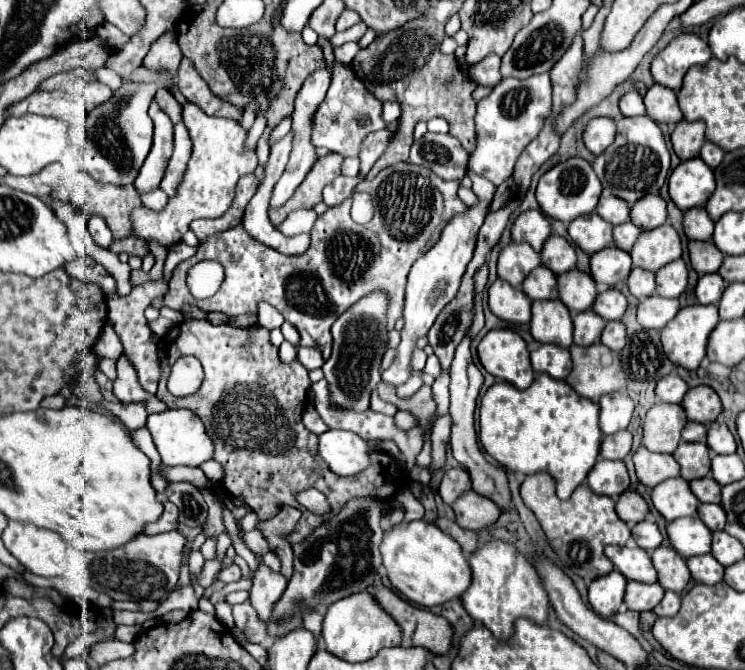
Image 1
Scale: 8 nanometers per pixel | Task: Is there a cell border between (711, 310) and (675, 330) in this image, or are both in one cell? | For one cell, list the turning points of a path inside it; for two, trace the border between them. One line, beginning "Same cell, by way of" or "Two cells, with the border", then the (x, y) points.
Same cell, by way of (683, 333)

